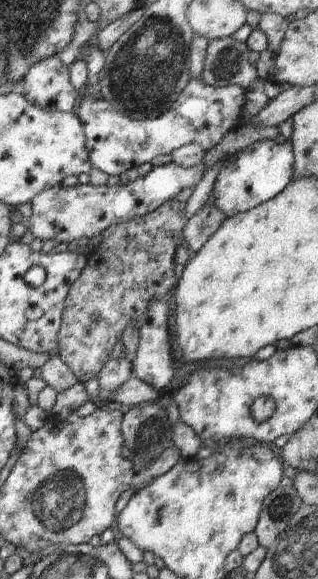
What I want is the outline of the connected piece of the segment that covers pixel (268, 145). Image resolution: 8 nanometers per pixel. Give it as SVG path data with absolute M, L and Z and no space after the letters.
M263 139L255 145L241 149L223 164L214 182L213 204L226 217L247 212L257 205L275 198L291 182L294 167L294 152L292 144L285 141L282 144L273 139Z

